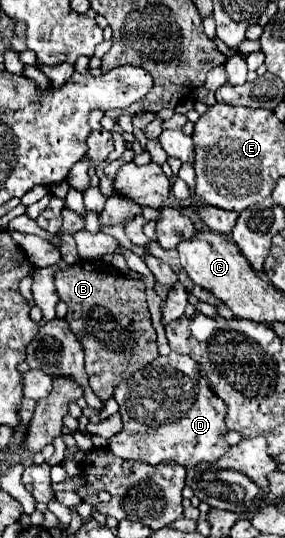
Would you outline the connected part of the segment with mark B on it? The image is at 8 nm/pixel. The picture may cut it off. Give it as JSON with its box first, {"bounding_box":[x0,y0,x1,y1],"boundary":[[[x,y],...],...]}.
{"bounding_box":[55,261,159,401],"boundary":[[[79,261],[59,271],[55,285],[61,301],[69,305],[65,319],[85,349],[89,387],[101,401],[107,401],[119,383],[159,355],[143,281],[127,279],[103,261]]]}

